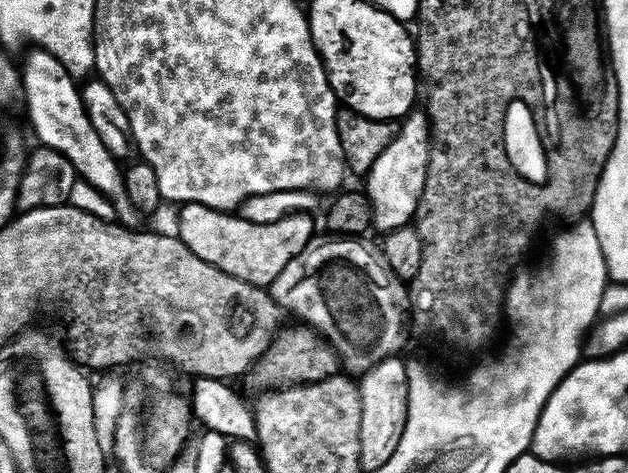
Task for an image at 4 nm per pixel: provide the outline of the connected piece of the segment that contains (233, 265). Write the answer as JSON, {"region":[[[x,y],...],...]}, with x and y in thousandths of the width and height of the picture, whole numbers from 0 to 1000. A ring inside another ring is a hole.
{"region":[[[296,433],[285,448],[283,499],[303,531],[309,531],[309,539],[315,539],[315,548],[360,573],[360,581],[373,590],[416,607],[430,607],[470,543],[482,545],[492,533],[497,499],[503,493],[502,471],[482,446],[428,476],[389,467],[381,455],[326,433]]]}

